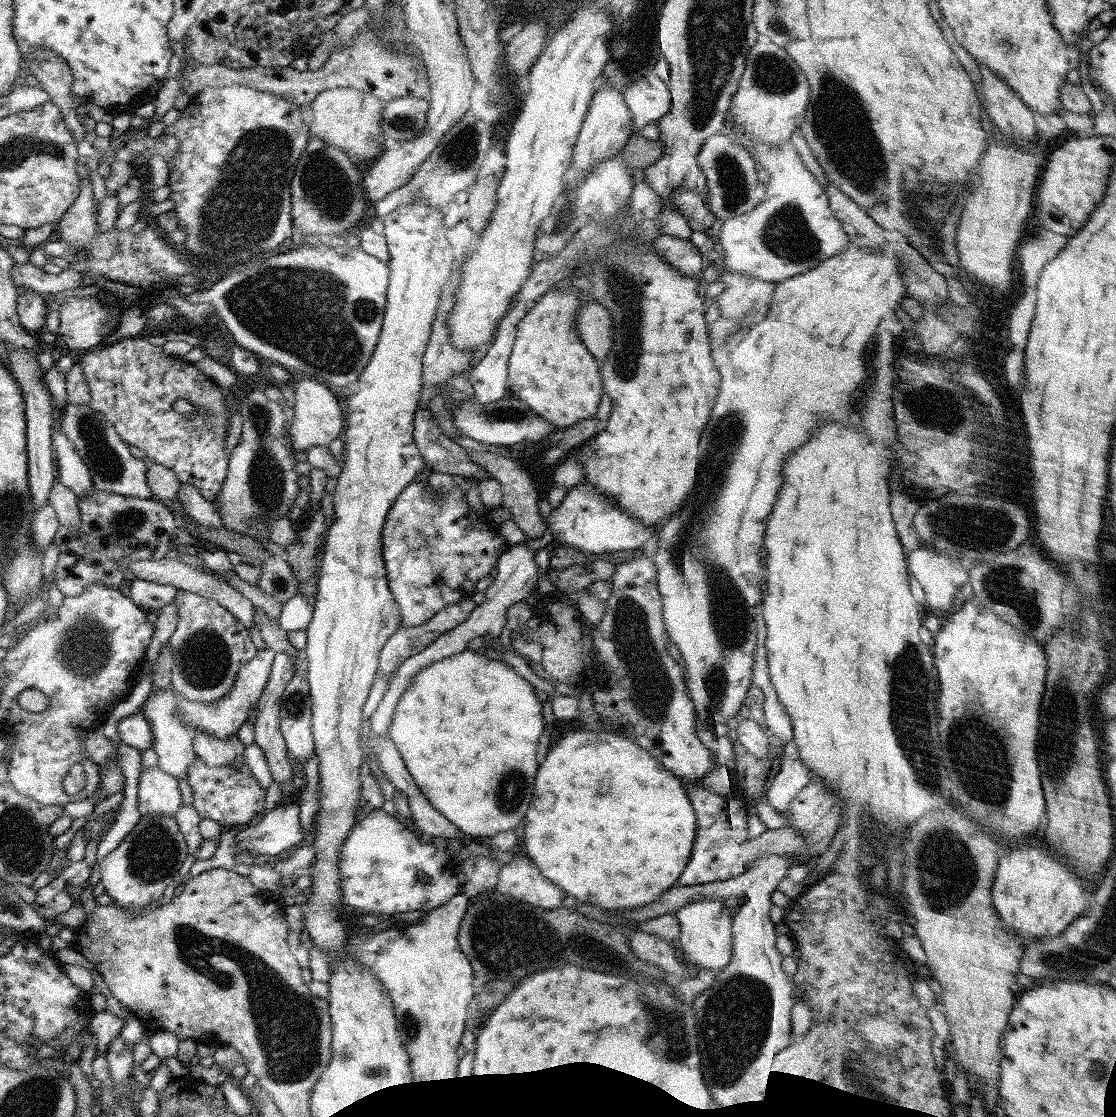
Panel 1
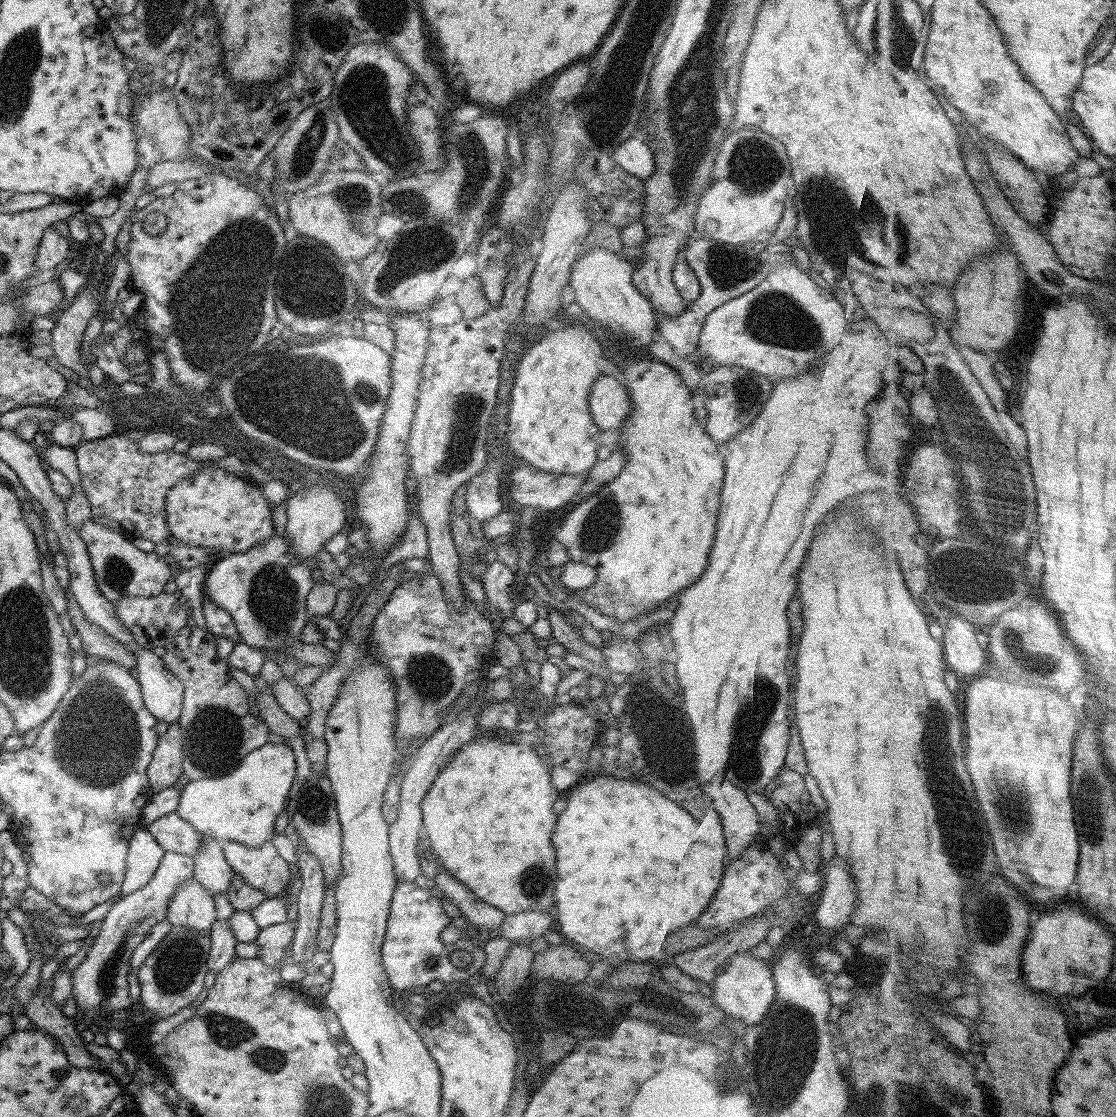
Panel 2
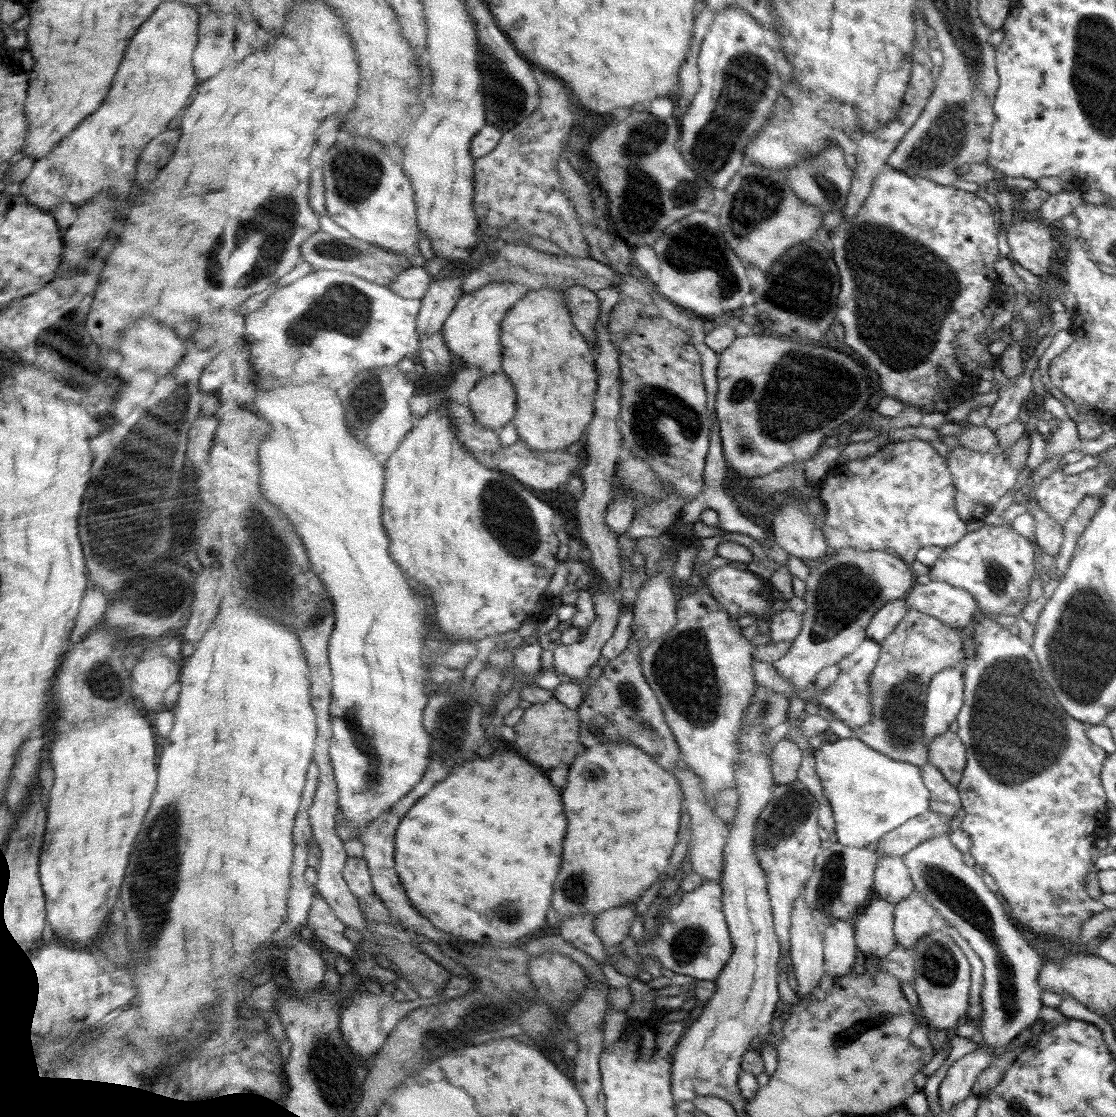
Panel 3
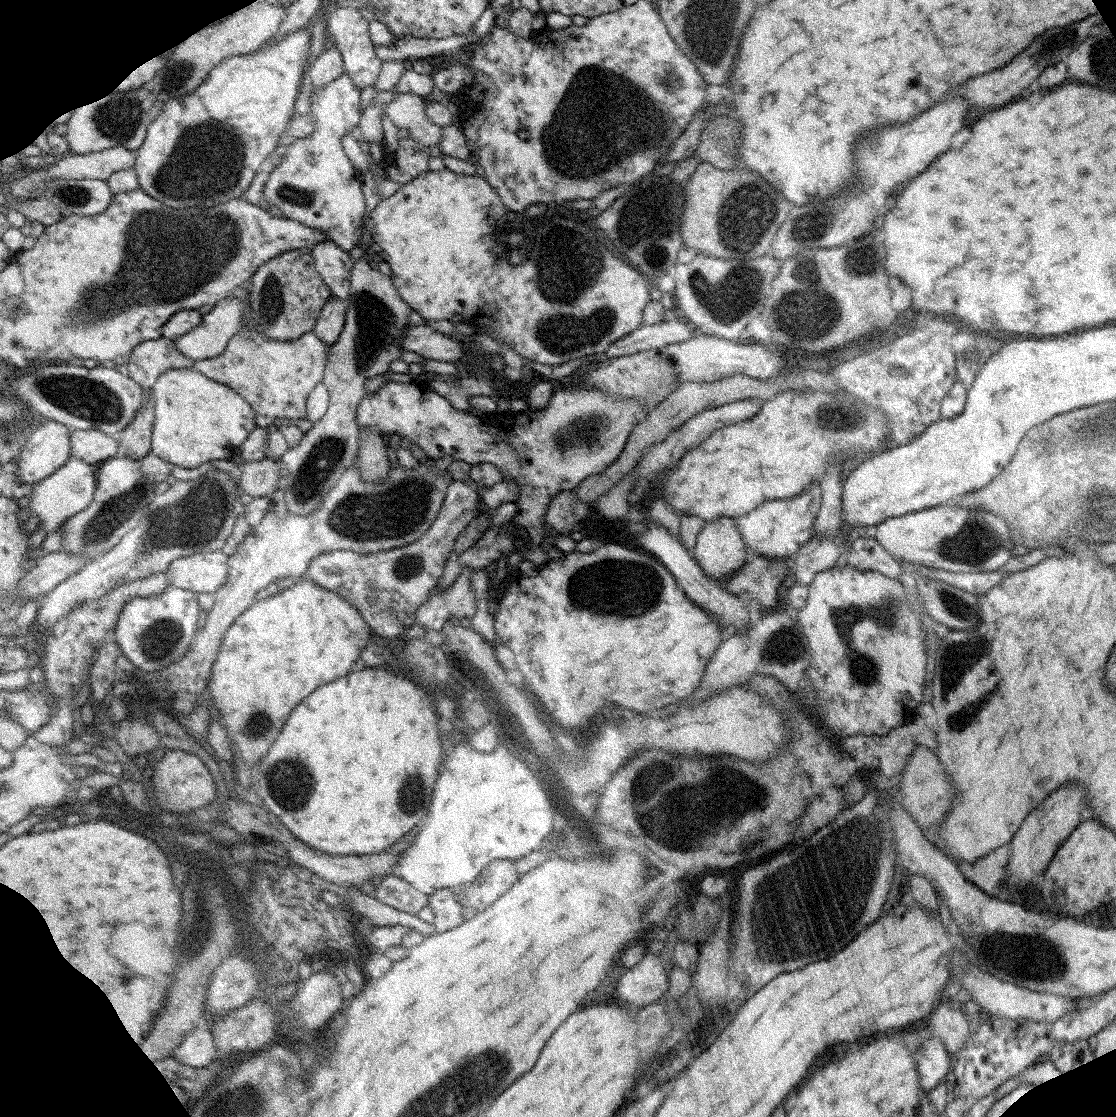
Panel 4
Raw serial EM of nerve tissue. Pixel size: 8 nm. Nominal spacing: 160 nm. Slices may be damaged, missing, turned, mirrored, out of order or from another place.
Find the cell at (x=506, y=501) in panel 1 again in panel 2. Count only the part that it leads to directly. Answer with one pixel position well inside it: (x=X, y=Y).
(x=573, y=642)

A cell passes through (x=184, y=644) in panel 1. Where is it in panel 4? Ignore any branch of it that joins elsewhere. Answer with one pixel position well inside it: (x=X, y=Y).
(x=287, y=293)

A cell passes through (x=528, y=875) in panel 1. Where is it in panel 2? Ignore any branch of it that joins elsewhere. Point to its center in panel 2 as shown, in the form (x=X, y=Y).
(x=566, y=964)

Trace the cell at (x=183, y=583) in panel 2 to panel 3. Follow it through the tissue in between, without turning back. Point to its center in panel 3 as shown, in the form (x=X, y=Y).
(x=901, y=499)

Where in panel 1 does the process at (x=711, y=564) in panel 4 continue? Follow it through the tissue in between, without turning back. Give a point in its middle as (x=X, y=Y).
(x=594, y=326)

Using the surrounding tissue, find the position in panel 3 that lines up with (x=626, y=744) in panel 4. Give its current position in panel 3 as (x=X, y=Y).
(x=363, y=596)

